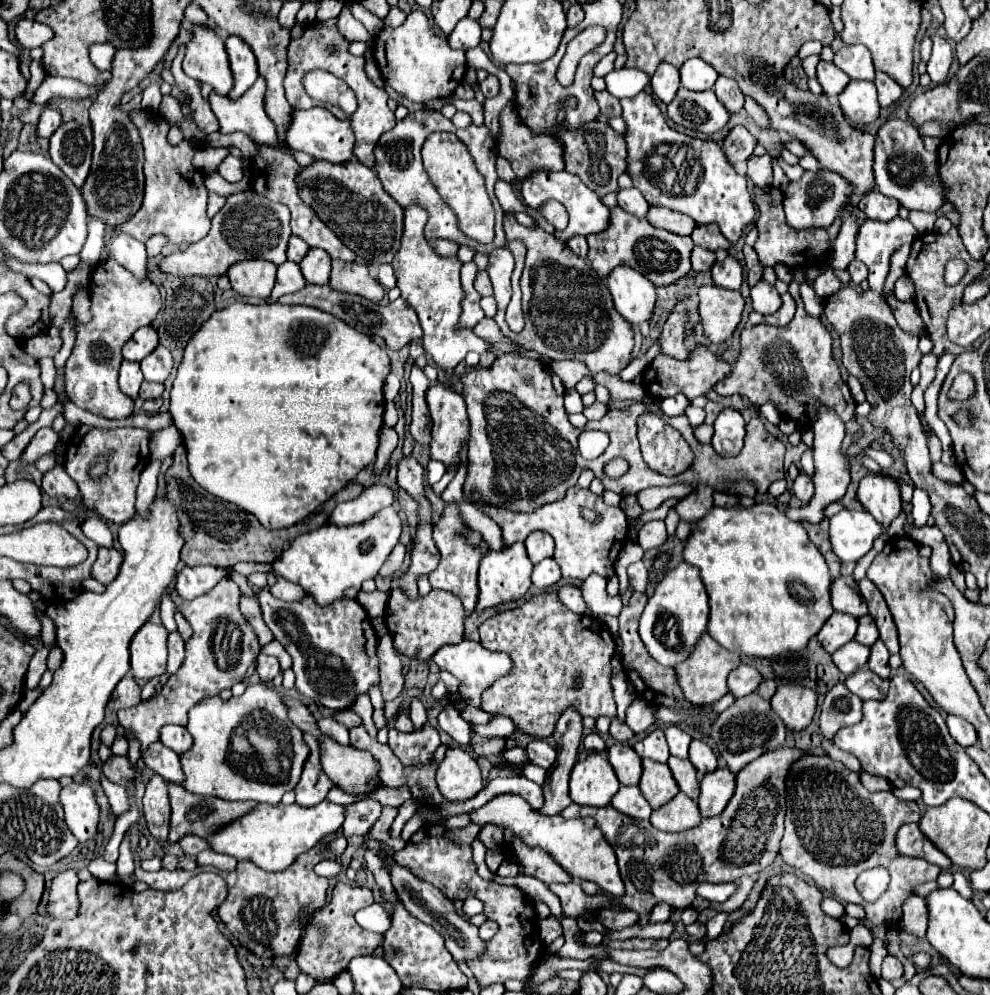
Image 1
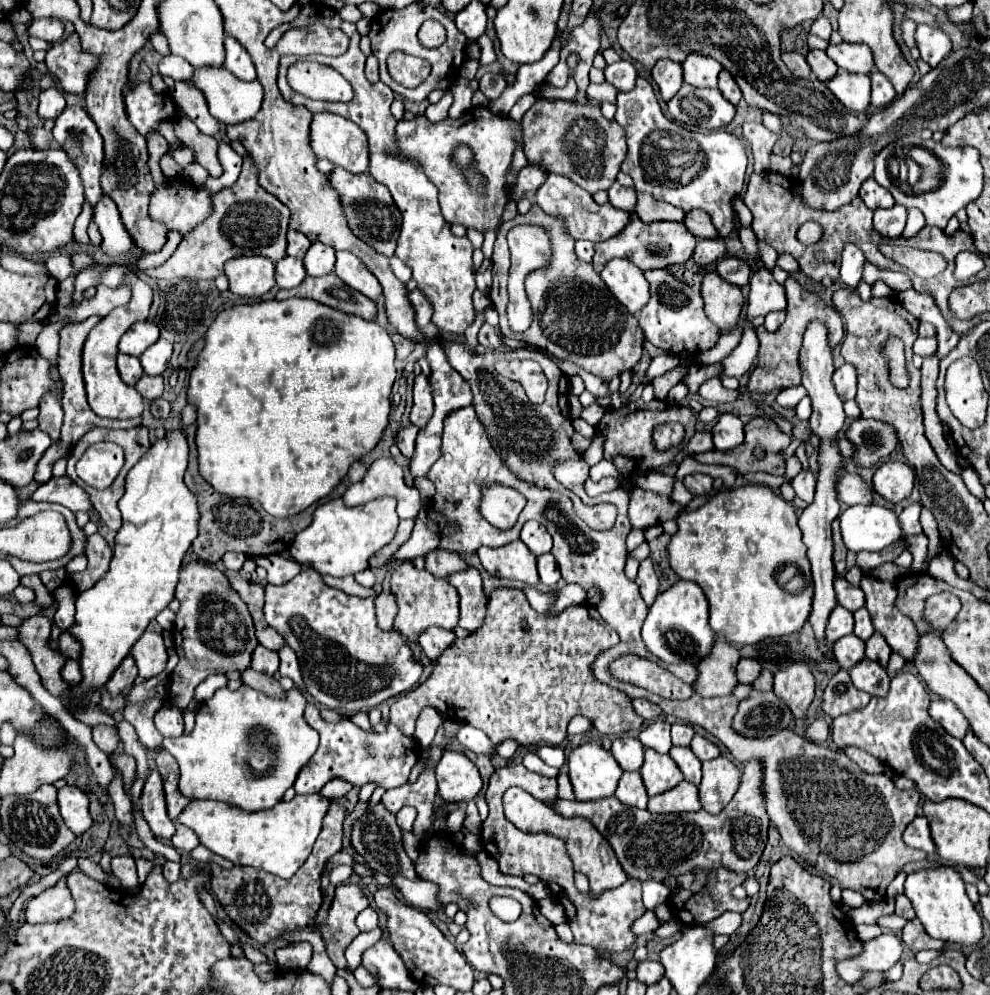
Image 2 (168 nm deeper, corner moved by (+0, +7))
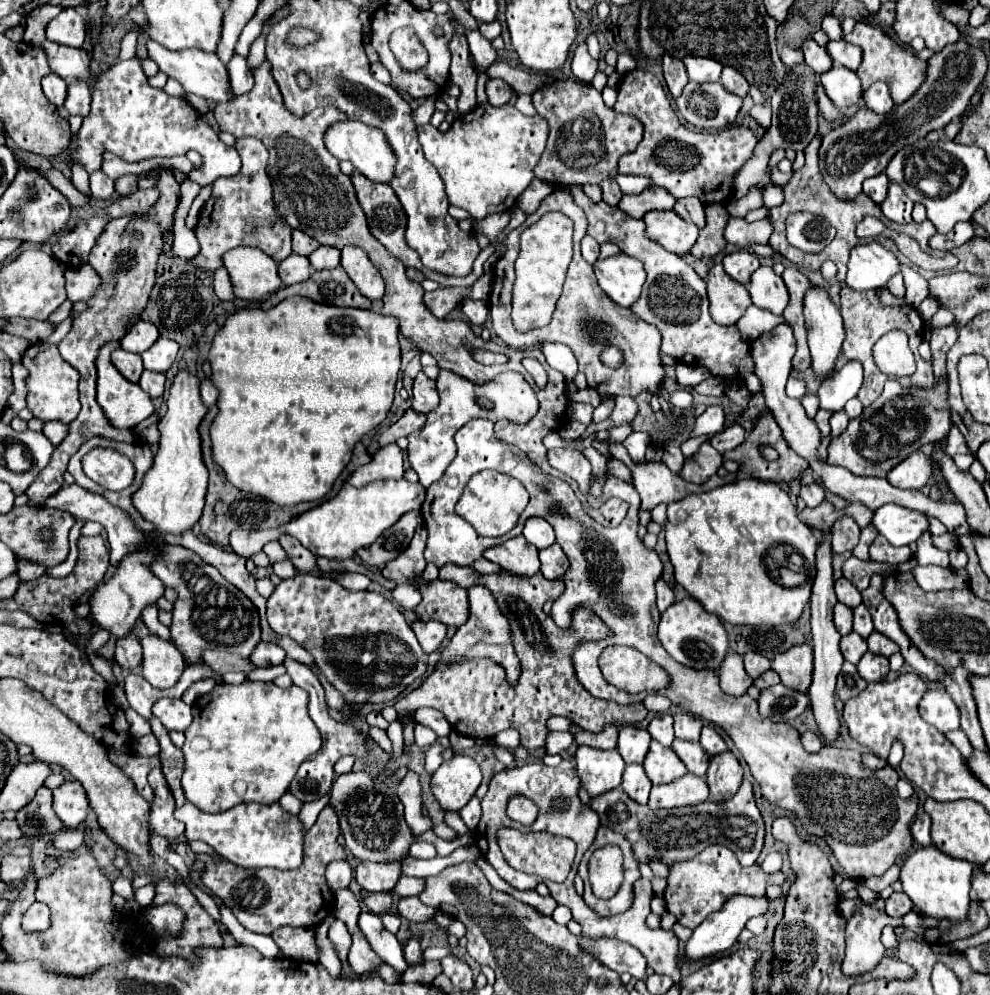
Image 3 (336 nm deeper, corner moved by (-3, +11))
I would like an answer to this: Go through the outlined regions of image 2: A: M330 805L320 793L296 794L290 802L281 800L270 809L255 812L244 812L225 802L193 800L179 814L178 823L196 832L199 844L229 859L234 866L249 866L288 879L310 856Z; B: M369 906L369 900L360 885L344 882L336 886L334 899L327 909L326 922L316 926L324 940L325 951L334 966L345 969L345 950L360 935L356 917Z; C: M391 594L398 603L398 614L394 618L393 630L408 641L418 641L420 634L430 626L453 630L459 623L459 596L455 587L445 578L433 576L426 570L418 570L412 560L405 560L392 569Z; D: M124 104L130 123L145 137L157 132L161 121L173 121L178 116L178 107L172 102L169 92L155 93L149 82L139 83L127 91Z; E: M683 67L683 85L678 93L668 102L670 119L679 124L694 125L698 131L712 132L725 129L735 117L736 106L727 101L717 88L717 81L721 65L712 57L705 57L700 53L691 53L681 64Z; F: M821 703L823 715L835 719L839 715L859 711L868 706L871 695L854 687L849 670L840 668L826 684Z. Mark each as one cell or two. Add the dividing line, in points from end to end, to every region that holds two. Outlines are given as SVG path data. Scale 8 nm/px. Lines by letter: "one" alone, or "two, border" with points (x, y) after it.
A: one
B: one
C: one
D: one
E: two, border (683, 82), (698, 87), (716, 88)
F: one

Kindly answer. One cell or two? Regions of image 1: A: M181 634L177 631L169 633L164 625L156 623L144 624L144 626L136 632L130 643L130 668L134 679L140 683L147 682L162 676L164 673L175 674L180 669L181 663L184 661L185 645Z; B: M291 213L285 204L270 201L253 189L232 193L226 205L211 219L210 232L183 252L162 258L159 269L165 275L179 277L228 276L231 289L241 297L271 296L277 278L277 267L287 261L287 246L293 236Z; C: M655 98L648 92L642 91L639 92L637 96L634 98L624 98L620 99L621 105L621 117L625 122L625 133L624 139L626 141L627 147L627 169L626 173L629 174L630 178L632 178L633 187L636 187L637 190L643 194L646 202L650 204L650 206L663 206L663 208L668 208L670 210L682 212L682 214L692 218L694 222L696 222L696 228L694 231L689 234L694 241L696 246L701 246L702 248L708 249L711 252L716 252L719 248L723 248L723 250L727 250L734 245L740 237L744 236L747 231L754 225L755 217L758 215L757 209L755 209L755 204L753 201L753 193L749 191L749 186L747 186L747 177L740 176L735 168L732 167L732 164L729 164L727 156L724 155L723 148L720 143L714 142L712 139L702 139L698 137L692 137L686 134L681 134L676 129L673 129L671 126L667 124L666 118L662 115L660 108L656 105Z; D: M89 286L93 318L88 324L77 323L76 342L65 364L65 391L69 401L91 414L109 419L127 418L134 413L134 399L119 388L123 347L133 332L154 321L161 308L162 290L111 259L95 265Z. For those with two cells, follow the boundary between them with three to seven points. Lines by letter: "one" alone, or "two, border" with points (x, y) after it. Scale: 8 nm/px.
A: two, border (169, 633), (166, 639), (166, 671)
B: two, border (276, 267), (271, 261), (266, 259), (243, 259), (234, 263), (225, 274)
C: two, border (697, 225), (714, 223), (731, 244)
D: one

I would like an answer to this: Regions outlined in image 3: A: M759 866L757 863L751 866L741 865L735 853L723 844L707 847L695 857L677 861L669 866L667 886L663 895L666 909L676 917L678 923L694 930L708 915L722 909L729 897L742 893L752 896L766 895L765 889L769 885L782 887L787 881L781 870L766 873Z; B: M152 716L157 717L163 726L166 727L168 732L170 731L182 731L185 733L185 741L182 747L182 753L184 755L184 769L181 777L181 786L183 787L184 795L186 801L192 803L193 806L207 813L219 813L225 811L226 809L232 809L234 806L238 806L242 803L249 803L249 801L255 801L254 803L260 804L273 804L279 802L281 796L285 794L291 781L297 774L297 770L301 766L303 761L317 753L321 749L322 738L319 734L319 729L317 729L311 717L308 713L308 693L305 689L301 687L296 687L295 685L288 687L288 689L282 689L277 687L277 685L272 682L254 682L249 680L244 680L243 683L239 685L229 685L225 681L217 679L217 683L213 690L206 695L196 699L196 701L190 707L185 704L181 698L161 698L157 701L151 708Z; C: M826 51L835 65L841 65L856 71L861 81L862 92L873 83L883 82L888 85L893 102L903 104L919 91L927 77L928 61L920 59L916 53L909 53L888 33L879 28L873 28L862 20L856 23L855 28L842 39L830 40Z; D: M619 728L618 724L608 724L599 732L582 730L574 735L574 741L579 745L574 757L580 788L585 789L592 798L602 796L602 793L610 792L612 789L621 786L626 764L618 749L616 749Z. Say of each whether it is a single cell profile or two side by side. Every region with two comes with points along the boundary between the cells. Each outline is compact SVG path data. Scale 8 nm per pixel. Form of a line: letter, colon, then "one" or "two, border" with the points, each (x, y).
A: one
B: two, border (191, 707), (191, 724), (183, 731)
C: two, border (842, 39), (854, 44), (861, 51), (861, 60), (856, 70)
D: two, border (579, 746), (585, 744), (595, 748), (615, 748)

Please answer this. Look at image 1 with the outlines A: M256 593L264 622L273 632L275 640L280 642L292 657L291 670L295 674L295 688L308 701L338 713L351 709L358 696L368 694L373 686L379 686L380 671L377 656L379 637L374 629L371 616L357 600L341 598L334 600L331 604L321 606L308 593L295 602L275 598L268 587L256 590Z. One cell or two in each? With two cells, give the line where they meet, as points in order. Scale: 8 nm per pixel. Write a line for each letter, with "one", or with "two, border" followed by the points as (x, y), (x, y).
A: one

